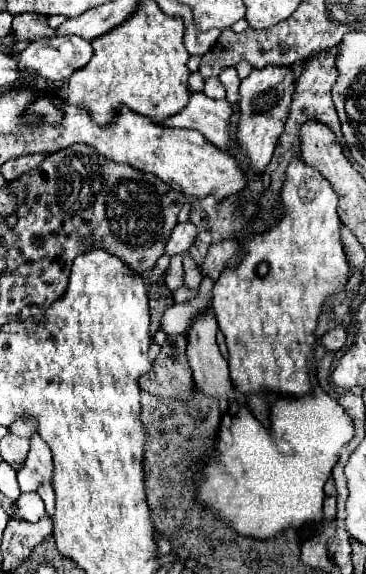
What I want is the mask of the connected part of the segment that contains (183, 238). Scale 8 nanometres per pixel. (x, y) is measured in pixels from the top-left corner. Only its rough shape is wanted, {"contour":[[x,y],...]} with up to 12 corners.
{"contour":[[191,222],[177,224],[165,254],[185,254],[197,238]]}

